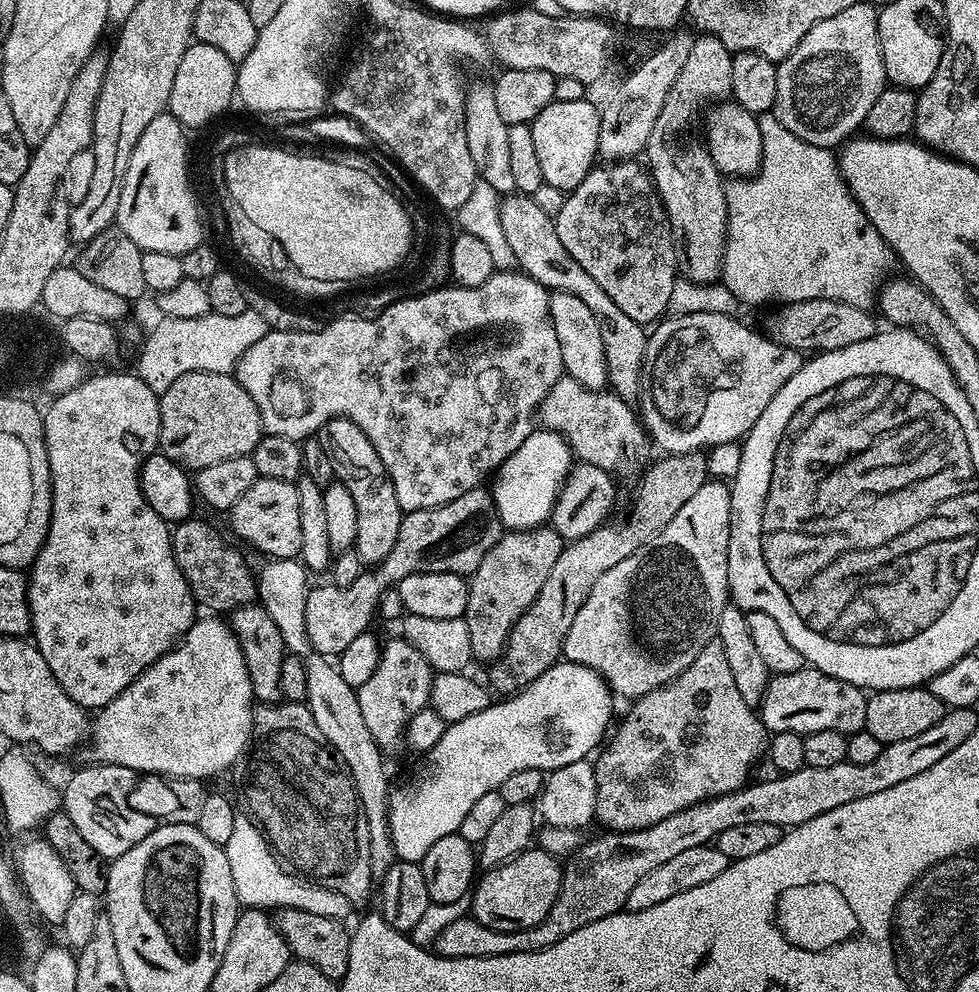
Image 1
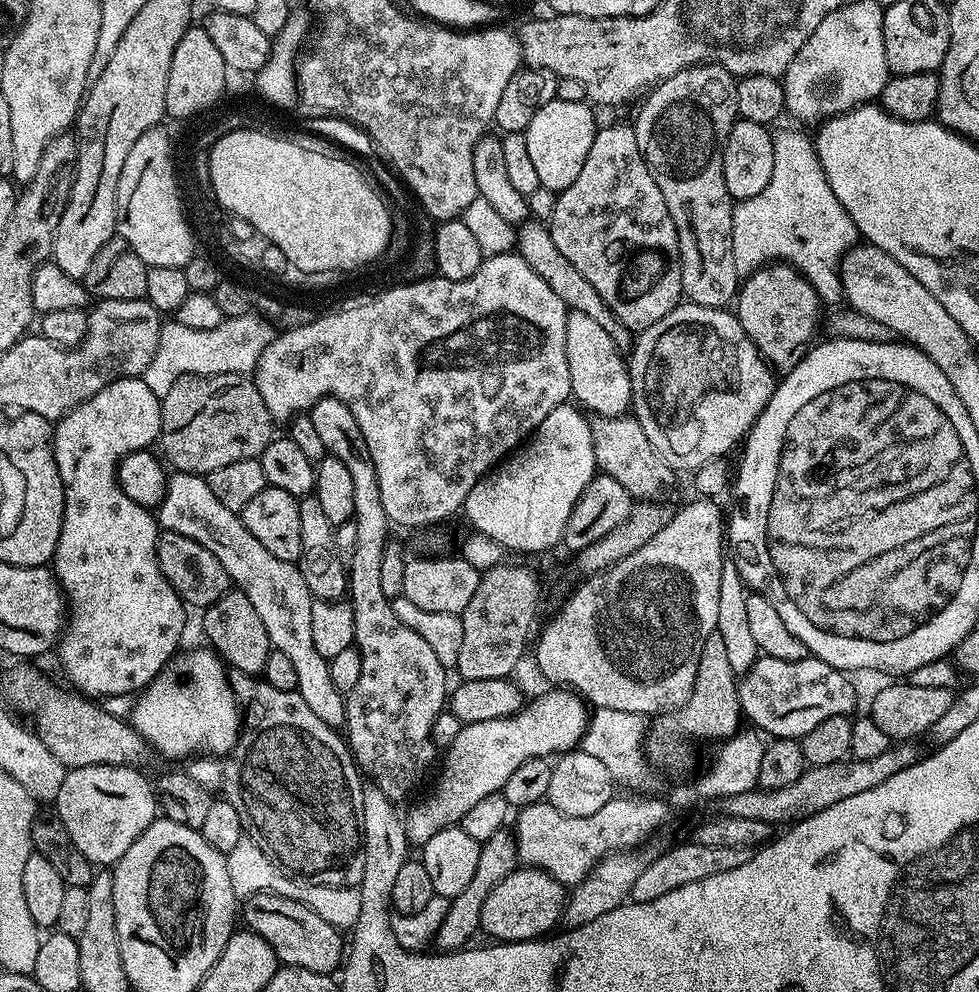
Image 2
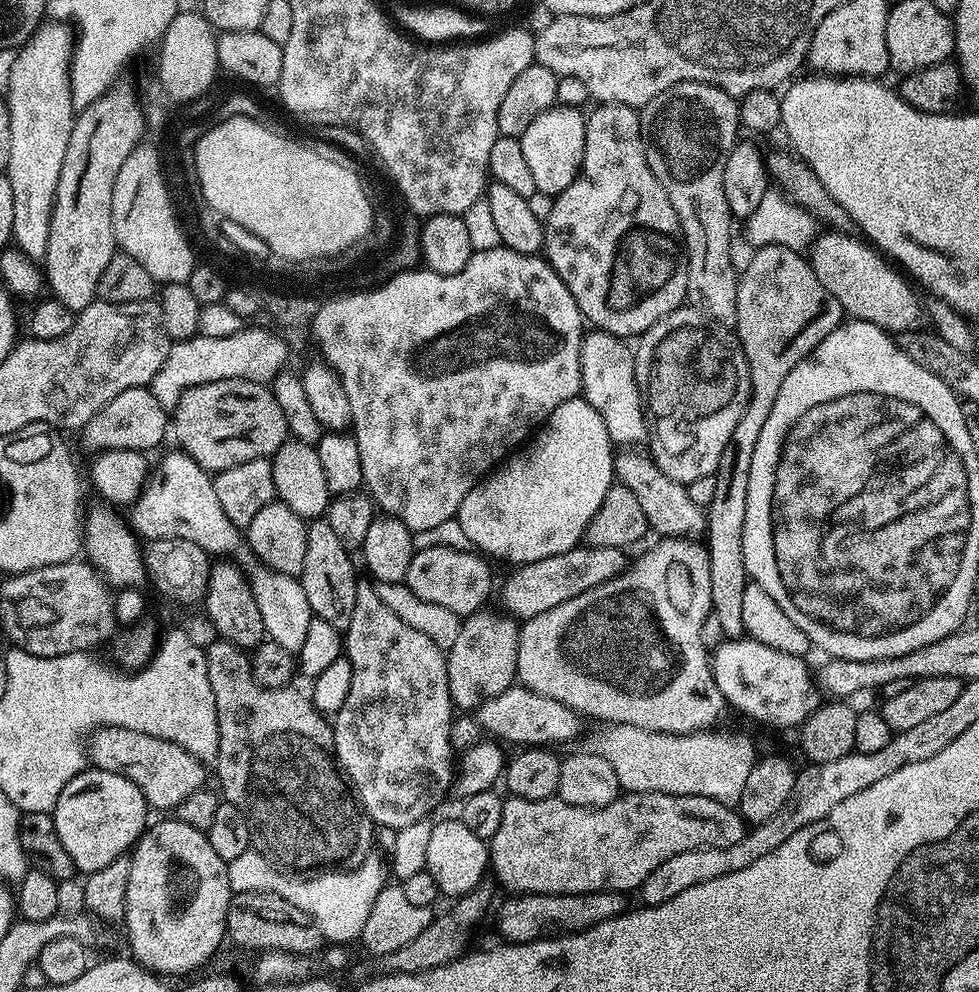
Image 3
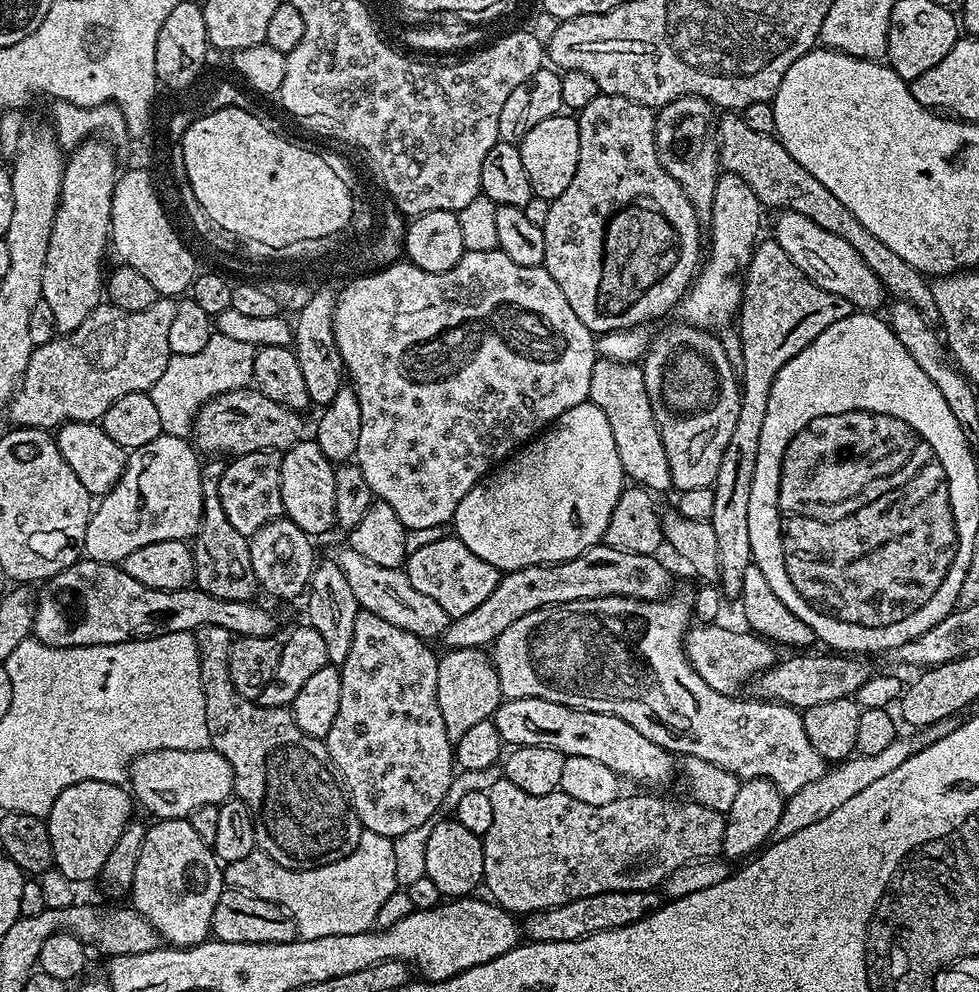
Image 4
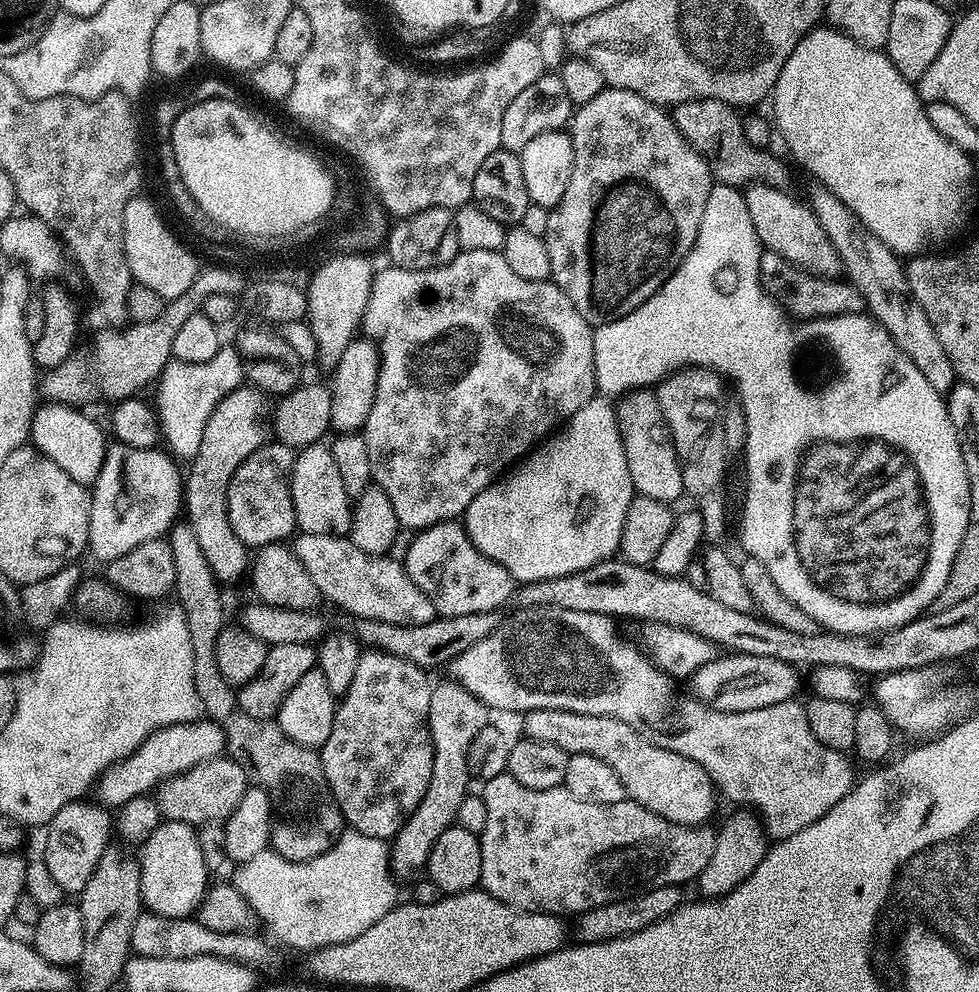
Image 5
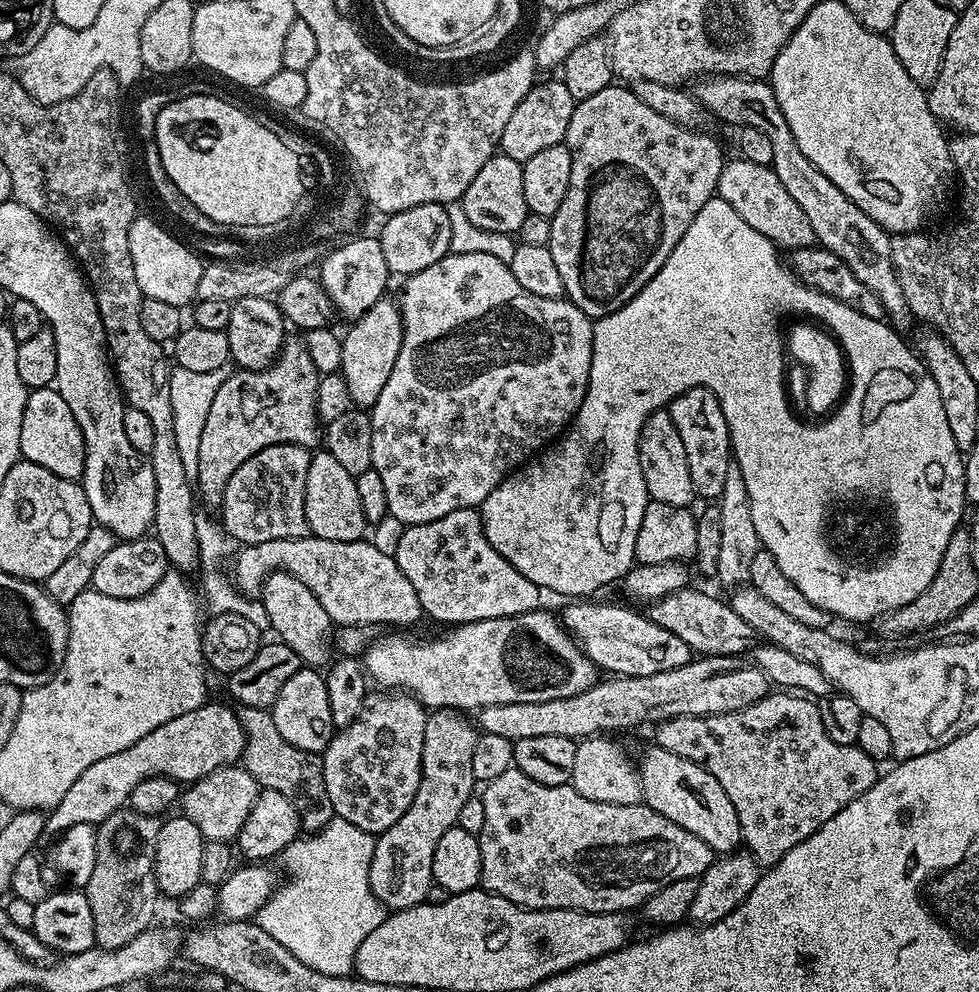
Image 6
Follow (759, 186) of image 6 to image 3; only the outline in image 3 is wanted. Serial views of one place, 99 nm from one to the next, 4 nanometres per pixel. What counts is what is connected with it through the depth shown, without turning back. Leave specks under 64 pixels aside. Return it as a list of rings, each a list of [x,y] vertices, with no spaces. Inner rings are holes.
[[[831,230],[817,235],[810,248],[810,263],[818,282],[838,298],[851,319],[865,320],[889,334],[919,329],[922,300],[916,297],[917,289],[875,247],[854,237]]]

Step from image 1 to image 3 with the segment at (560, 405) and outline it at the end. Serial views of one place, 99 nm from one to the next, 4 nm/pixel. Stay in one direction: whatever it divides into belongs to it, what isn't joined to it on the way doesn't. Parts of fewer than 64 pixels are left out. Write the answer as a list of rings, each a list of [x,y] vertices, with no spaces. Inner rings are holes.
[[[640,450],[617,451],[614,456],[614,476],[619,483],[626,486],[626,490],[630,490],[630,494],[634,494],[634,498],[638,498],[638,503],[642,506],[642,514],[646,514],[648,527],[653,533],[657,532],[655,534],[657,537],[696,538],[705,531],[705,509],[695,504],[685,485],[674,482],[674,478],[666,478],[666,474],[662,474],[662,470],[658,470],[658,466],[653,462],[651,455],[644,453],[643,456]]]

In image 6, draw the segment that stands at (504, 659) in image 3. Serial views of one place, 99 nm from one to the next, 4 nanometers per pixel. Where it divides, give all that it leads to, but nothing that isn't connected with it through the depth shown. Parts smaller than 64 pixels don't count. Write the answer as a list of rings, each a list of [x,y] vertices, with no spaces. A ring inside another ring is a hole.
[[[437,708],[429,715],[426,722],[426,734],[422,746],[422,774],[424,777],[418,782],[418,794],[414,794],[414,802],[410,802],[410,810],[390,826],[390,830],[376,836],[374,858],[370,858],[370,890],[374,898],[385,909],[401,912],[403,908],[413,908],[425,903],[428,891],[432,889],[434,870],[434,849],[438,846],[438,838],[446,834],[446,830],[456,827],[458,814],[462,805],[474,795],[478,781],[470,770],[470,761],[474,755],[474,742],[478,735],[478,728],[471,719],[468,720],[463,711],[451,708]]]

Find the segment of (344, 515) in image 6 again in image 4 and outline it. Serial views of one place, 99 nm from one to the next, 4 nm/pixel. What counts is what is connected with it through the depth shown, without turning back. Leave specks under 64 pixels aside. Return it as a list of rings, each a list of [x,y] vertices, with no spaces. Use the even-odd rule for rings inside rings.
[[[305,438],[294,446],[284,449],[280,465],[282,466],[282,506],[284,516],[298,526],[306,535],[319,538],[323,532],[336,528],[334,518],[334,474],[336,469],[331,460],[322,454],[315,439]]]

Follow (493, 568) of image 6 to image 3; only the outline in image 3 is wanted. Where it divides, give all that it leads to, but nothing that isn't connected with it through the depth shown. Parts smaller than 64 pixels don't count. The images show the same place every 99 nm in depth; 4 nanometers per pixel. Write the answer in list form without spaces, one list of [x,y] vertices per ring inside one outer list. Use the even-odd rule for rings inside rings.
[[[432,544],[429,548],[421,547],[410,562],[410,570],[406,570],[404,583],[418,598],[426,602],[435,602],[438,606],[446,606],[446,610],[454,610],[461,618],[473,616],[481,611],[492,592],[492,568],[483,555],[475,551],[463,552],[460,548],[447,548],[444,544]]]

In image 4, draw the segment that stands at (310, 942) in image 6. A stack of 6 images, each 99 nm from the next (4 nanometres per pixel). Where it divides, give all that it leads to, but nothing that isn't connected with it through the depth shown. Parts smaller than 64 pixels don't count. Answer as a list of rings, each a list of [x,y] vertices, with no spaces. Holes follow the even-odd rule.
[[[361,831],[356,849],[338,862],[314,870],[290,870],[278,866],[262,851],[246,854],[238,862],[223,865],[224,883],[285,908],[303,939],[334,934],[367,932],[380,916],[384,903],[396,892],[396,848],[393,837]]]

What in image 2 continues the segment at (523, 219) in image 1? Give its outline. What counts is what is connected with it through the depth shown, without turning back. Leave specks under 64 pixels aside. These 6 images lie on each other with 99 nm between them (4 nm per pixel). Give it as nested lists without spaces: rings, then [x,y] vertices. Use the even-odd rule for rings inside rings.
[[[529,219],[519,225],[515,251],[530,266],[530,270],[534,270],[534,274],[538,274],[538,278],[545,280],[546,286],[550,286],[550,290],[554,290],[554,294],[558,294],[558,298],[562,298],[565,308],[582,310],[582,314],[586,314],[589,318],[594,318],[594,322],[600,323],[602,330],[606,330],[606,334],[610,334],[610,338],[614,338],[614,342],[622,350],[631,349],[634,343],[633,333],[629,332],[628,328],[622,326],[622,322],[616,319],[612,308],[606,306],[606,302],[601,298],[600,292],[594,290],[594,286],[590,286],[590,282],[586,282],[586,278],[582,278],[582,274],[578,274],[578,270],[574,270],[574,266],[570,266],[570,261],[558,251],[558,246],[554,246],[554,238],[541,221]]]

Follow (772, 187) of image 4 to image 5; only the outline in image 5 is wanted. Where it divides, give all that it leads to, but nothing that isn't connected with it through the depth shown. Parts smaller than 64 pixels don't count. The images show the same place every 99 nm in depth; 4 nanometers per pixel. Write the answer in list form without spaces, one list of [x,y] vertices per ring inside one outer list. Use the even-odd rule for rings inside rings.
[[[702,98],[675,105],[670,112],[672,125],[682,134],[682,138],[710,166],[715,183],[731,188],[745,189],[749,184],[765,184],[775,188],[787,189],[792,176],[788,168],[768,148],[753,146],[742,134],[742,116],[731,104]]]

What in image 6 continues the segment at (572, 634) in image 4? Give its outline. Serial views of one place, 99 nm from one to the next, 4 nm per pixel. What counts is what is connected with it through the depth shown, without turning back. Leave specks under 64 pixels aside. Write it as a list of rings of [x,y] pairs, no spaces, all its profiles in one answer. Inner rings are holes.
[[[544,611],[461,624],[445,631],[448,633],[437,640],[420,640],[417,644],[412,644],[410,639],[402,636],[377,638],[364,653],[362,667],[373,685],[415,696],[428,710],[479,710],[510,702],[551,702],[554,698],[574,698],[576,694],[582,694],[598,683],[598,669],[563,628],[561,621]],[[780,690],[746,710],[746,714],[705,716],[683,720],[665,720],[655,725],[655,743],[671,754],[681,755],[698,763],[718,780],[726,790],[734,810],[738,810],[738,822],[742,844],[761,866],[777,864],[798,842],[810,838],[838,810],[842,810],[854,798],[866,794],[878,778],[877,761],[855,744],[839,744],[826,734],[822,726],[820,705],[815,699]]]

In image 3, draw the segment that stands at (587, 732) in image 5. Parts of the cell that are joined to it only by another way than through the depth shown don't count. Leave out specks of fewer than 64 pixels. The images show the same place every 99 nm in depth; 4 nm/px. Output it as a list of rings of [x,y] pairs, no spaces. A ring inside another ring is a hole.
[[[521,684],[512,685],[494,698],[484,700],[474,715],[481,731],[501,741],[514,742],[516,746],[556,746],[558,742],[575,741],[582,723],[579,713],[572,708]]]

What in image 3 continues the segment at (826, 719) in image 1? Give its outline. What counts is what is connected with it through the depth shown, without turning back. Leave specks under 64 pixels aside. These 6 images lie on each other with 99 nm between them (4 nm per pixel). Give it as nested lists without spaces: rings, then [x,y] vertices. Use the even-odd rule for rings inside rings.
[[[725,638],[710,656],[712,677],[724,696],[727,707],[737,708],[742,715],[749,716],[760,724],[769,724],[772,728],[795,729],[804,723],[804,719],[815,708],[820,707],[822,693],[816,686],[813,669],[808,669],[808,662],[803,656],[782,654],[782,650],[773,650],[770,646],[762,646],[762,642],[747,638]]]

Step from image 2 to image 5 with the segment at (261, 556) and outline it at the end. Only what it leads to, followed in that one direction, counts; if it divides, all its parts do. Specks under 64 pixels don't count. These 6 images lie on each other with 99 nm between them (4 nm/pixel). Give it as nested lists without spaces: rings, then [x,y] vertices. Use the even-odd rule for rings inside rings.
[[[119,442],[109,443],[96,483],[91,485],[88,548],[101,562],[122,558],[126,550],[142,542],[161,539],[181,515],[184,502],[182,468],[167,451],[132,448]],[[161,451],[161,452],[160,452]],[[176,464],[177,465],[176,465]]]

